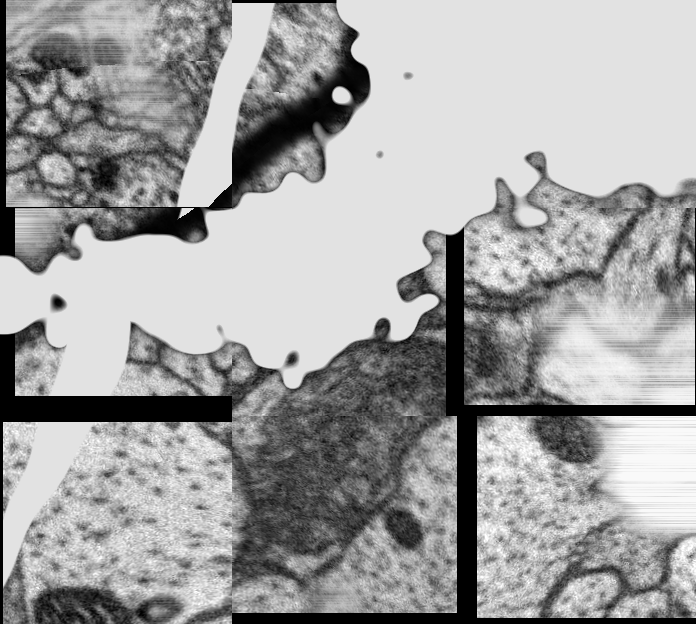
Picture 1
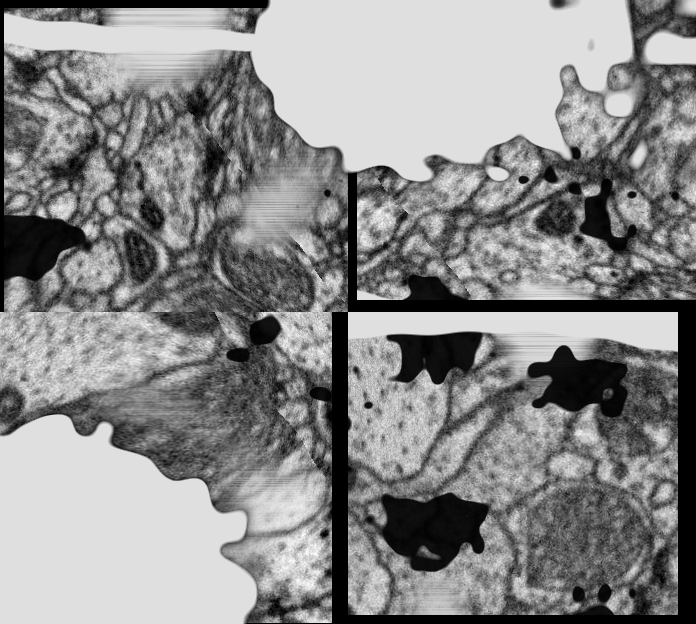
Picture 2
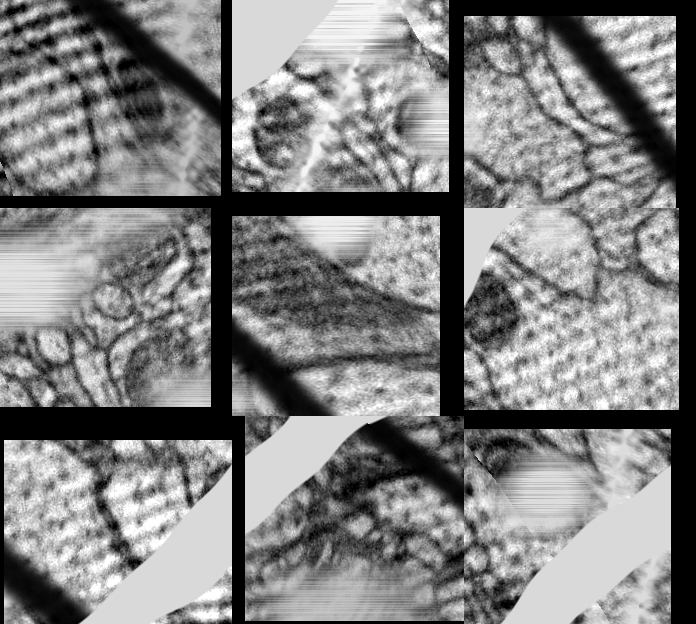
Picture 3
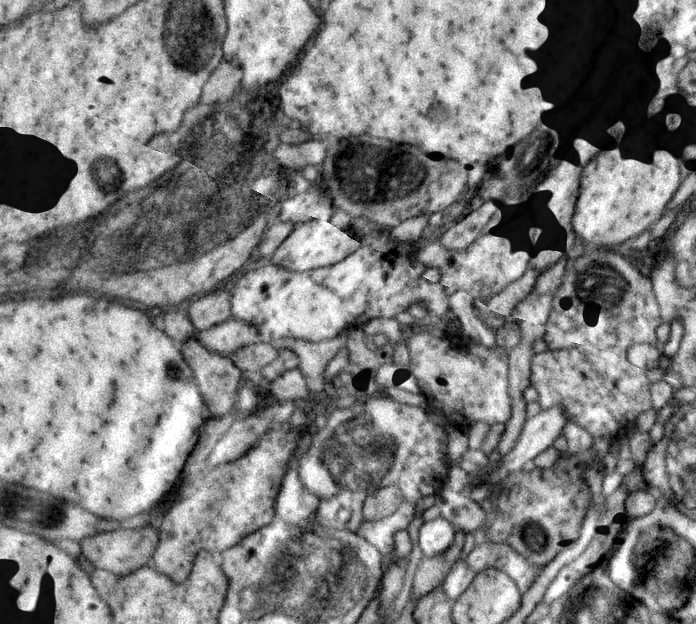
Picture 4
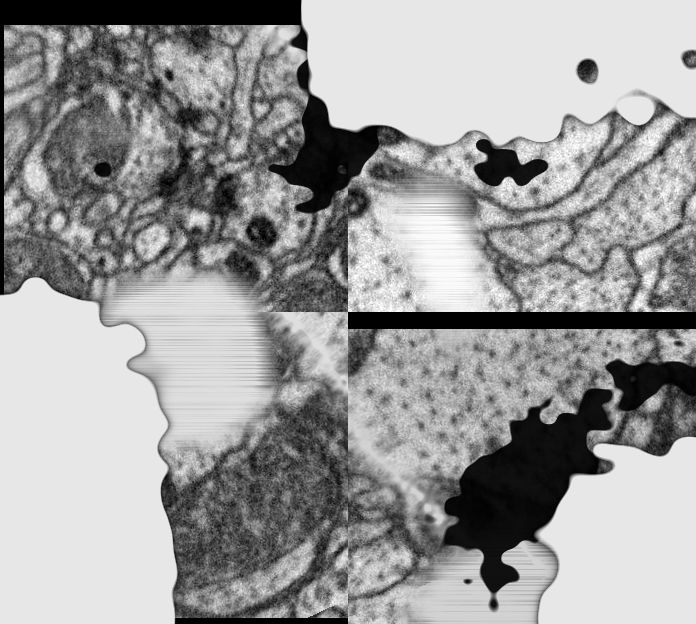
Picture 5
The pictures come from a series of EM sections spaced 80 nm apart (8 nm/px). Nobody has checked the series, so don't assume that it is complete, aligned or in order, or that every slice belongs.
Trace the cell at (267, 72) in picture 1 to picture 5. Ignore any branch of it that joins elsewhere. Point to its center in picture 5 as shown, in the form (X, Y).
(287, 111)

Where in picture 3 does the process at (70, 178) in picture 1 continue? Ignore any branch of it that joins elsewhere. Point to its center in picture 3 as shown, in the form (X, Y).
(53, 344)

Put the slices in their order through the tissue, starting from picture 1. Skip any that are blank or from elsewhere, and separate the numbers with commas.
1, 2, 5, 4, 3

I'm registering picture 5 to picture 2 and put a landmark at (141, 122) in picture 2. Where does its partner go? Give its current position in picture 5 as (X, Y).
(245, 134)

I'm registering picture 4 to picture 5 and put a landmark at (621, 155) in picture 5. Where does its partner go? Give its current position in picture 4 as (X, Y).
(213, 454)

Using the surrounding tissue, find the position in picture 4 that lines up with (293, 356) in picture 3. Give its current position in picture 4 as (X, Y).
(136, 300)

